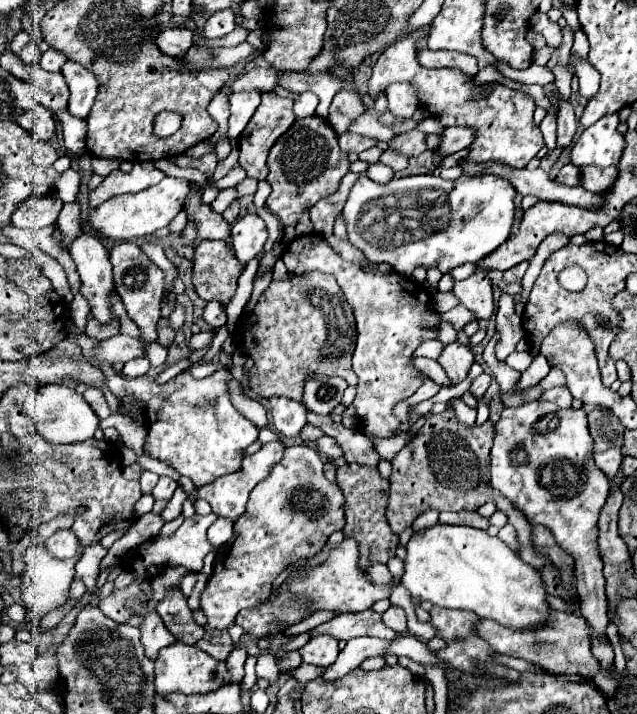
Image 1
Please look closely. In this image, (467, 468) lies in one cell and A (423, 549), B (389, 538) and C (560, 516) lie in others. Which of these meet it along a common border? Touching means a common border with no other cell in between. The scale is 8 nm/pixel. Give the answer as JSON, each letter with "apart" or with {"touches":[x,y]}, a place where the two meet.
{"A":{"touches":[535,570]},"B":{"touches":[386,509]},"C":{"touches":[496,489]}}

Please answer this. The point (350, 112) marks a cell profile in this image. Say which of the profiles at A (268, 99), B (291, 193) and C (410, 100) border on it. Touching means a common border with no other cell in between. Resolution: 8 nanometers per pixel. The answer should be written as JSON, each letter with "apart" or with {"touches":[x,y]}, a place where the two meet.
{"A":"apart","B":{"touches":[332,127]},"C":"apart"}

